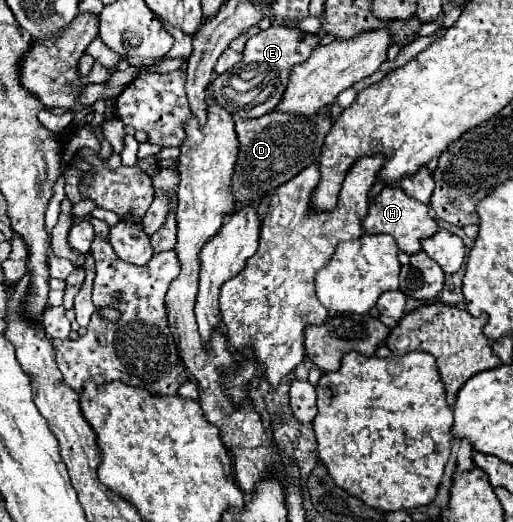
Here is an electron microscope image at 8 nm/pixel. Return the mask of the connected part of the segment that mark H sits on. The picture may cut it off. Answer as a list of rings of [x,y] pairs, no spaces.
[[[385,186],[371,202],[367,216],[363,218],[363,230],[367,234],[391,234],[401,252],[415,254],[421,250],[421,240],[437,232],[437,222],[429,216],[429,206],[407,196],[399,186]]]

